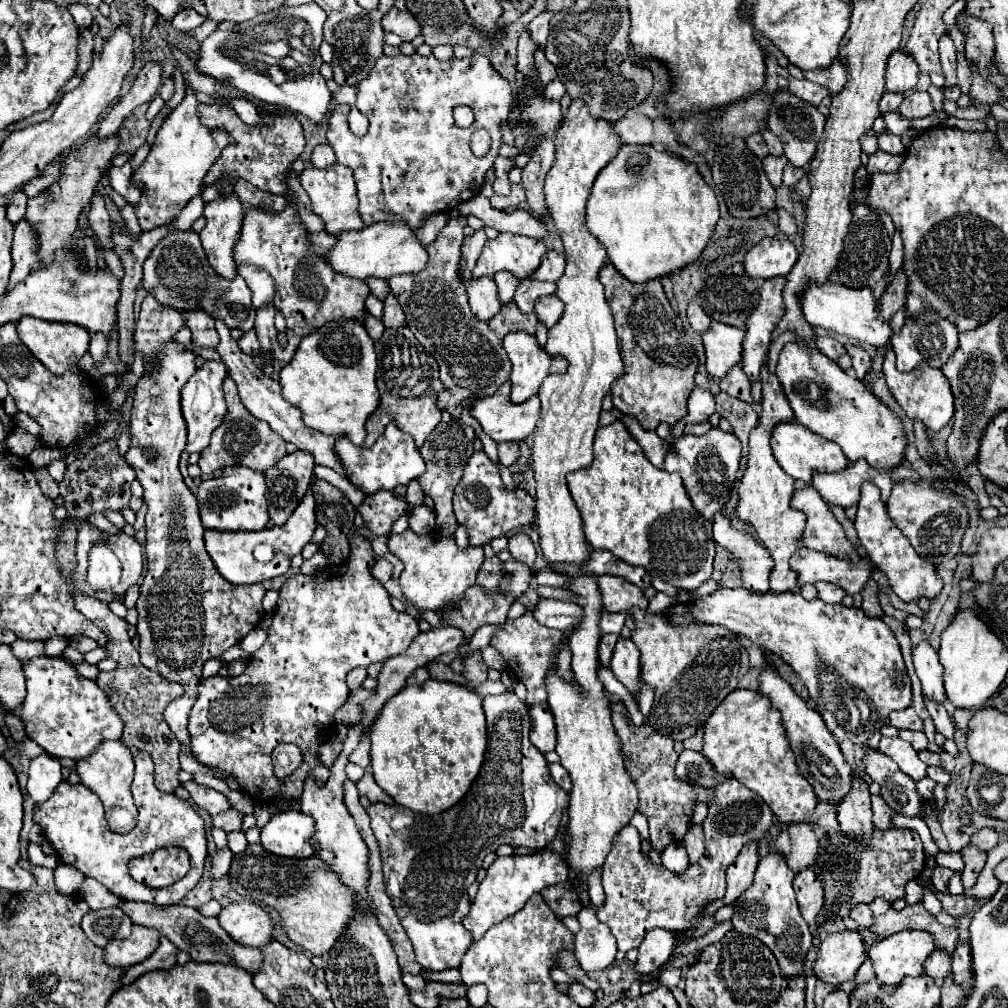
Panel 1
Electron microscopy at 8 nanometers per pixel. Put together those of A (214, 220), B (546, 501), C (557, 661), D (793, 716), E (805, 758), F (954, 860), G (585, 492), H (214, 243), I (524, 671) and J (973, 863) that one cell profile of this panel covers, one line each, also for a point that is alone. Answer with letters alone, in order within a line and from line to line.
A H
B
C I
D E
F
G
J

